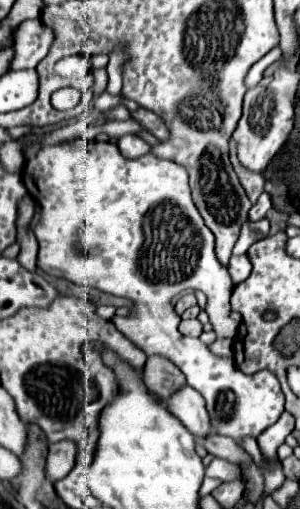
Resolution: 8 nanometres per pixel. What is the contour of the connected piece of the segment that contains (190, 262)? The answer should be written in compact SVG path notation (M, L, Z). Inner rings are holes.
M72 140L68 144L46 146L32 160L26 160L22 182L26 184L28 194L42 206L42 224L38 224L34 232L40 244L38 266L48 274L66 278L84 288L98 288L102 292L128 298L132 302L130 314L112 322L148 356L162 354L184 372L188 384L204 396L210 424L216 434L230 436L238 446L242 446L246 436L258 438L274 424L274 420L280 418L284 412L284 394L278 378L274 378L269 370L253 375L242 374L233 358L212 356L208 346L199 338L188 338L178 332L178 314L172 306L172 298L188 288L202 290L208 296L208 318L218 338L232 338L238 328L238 322L230 318L230 294L234 284L228 280L226 266L216 258L214 234L204 224L192 202L188 172L182 166L154 154L128 160L112 142Z

